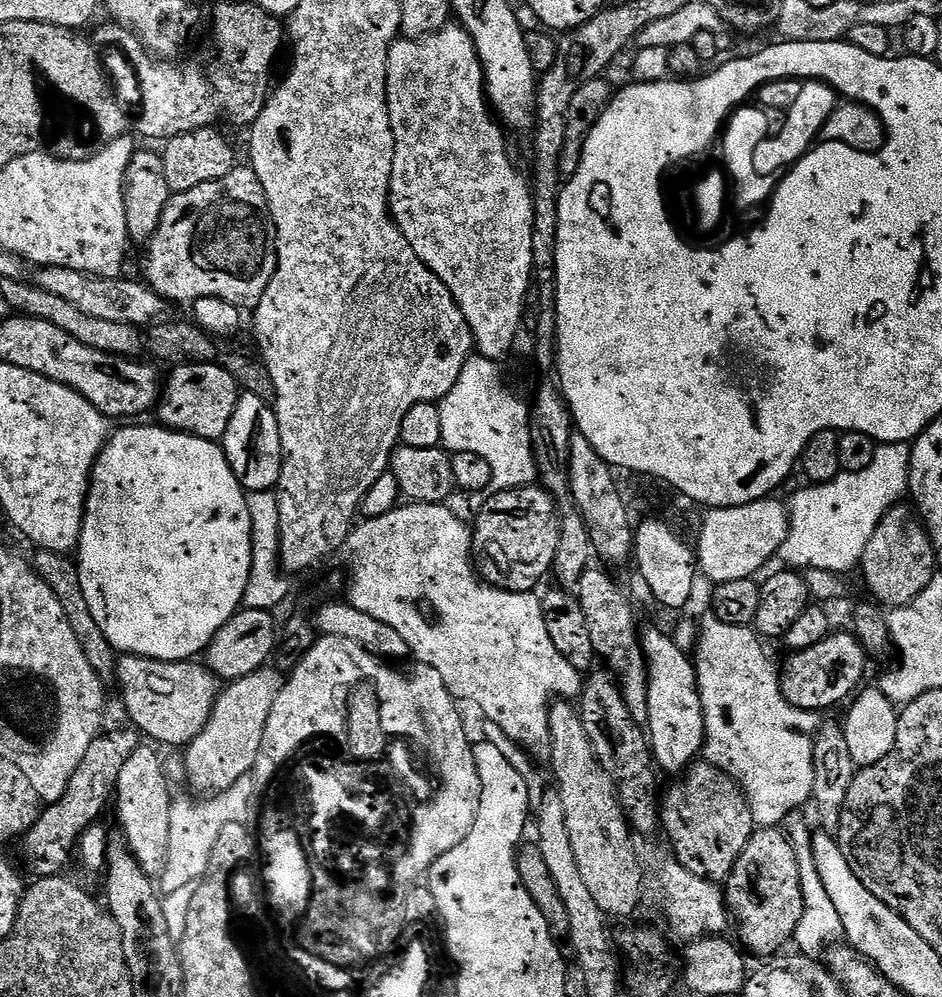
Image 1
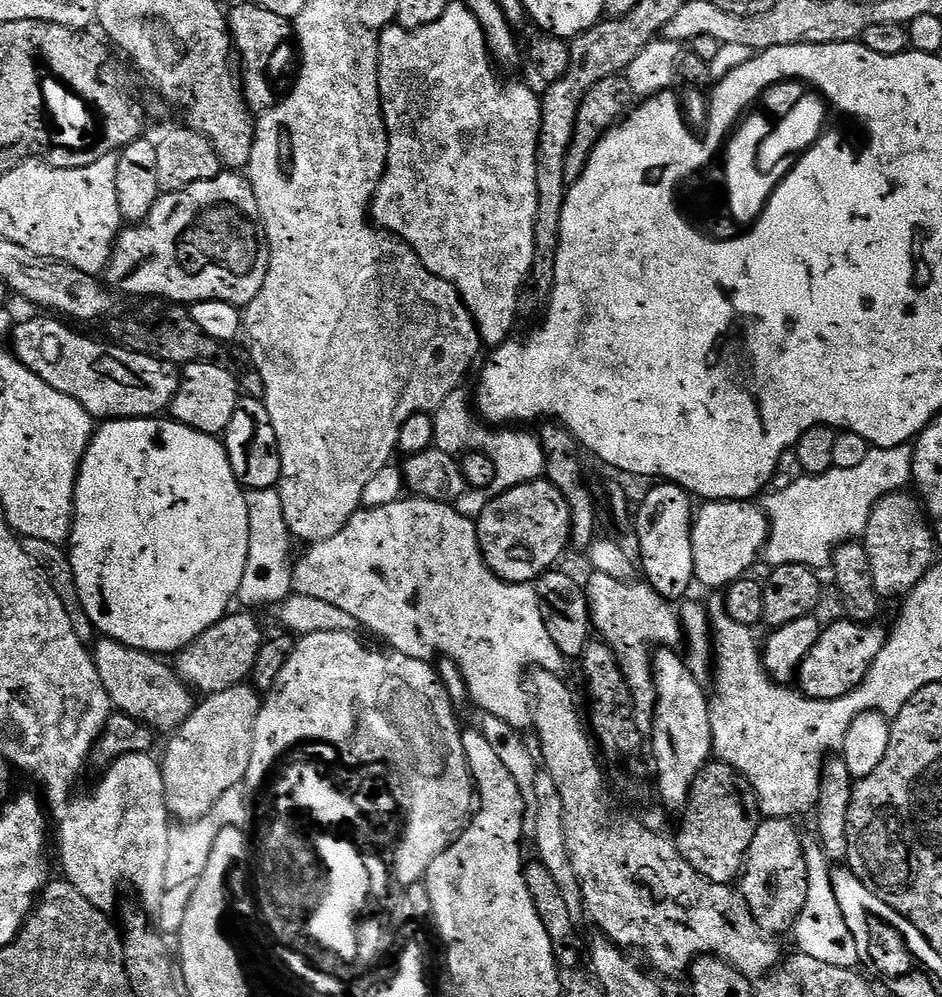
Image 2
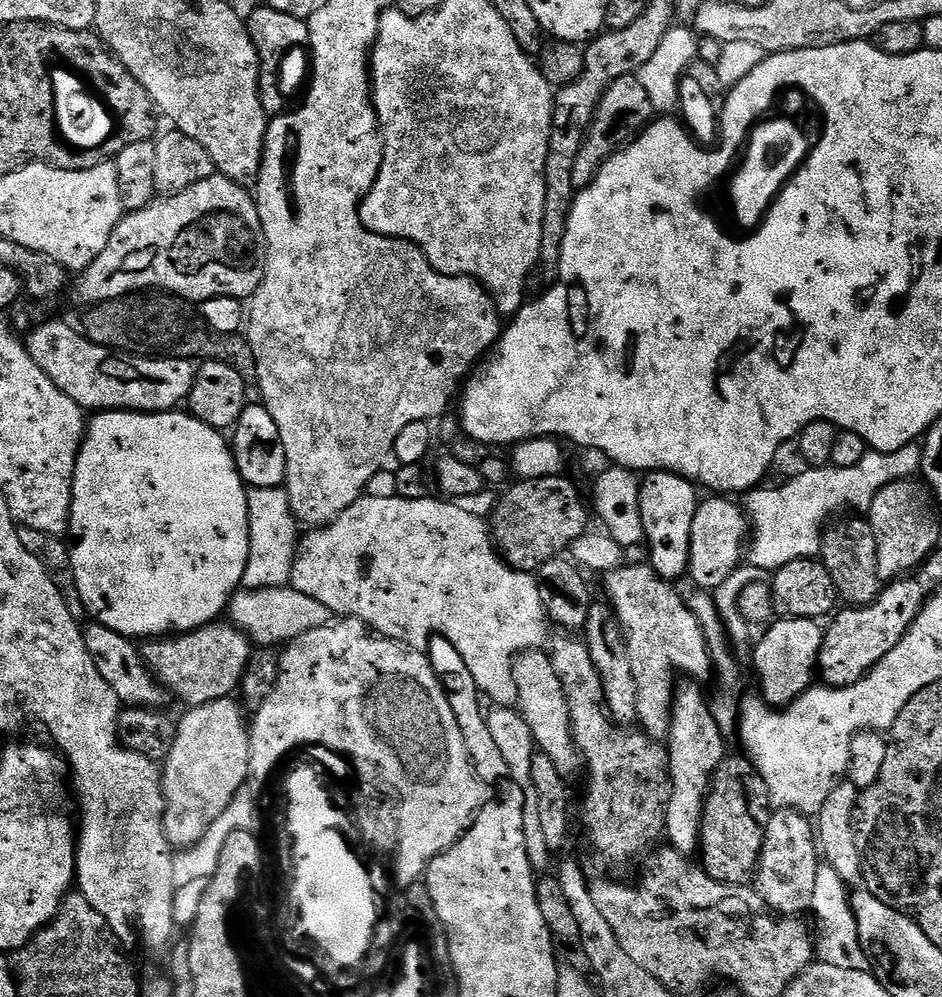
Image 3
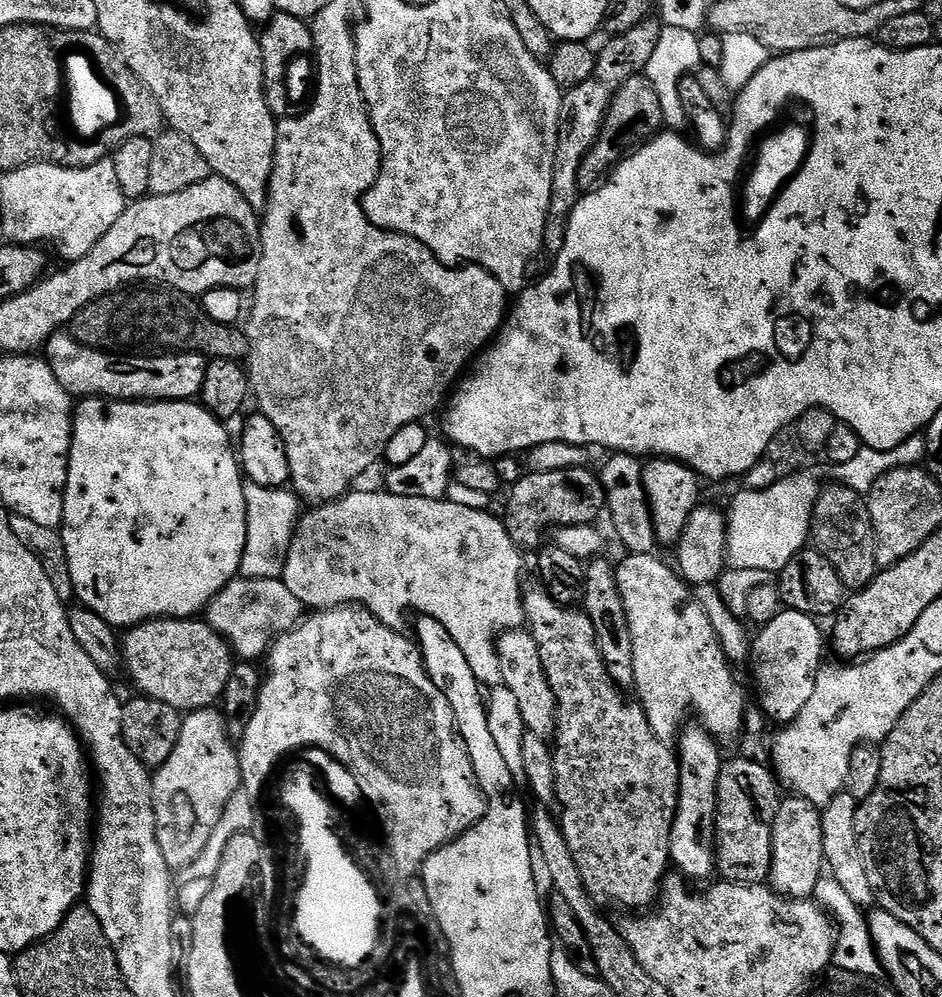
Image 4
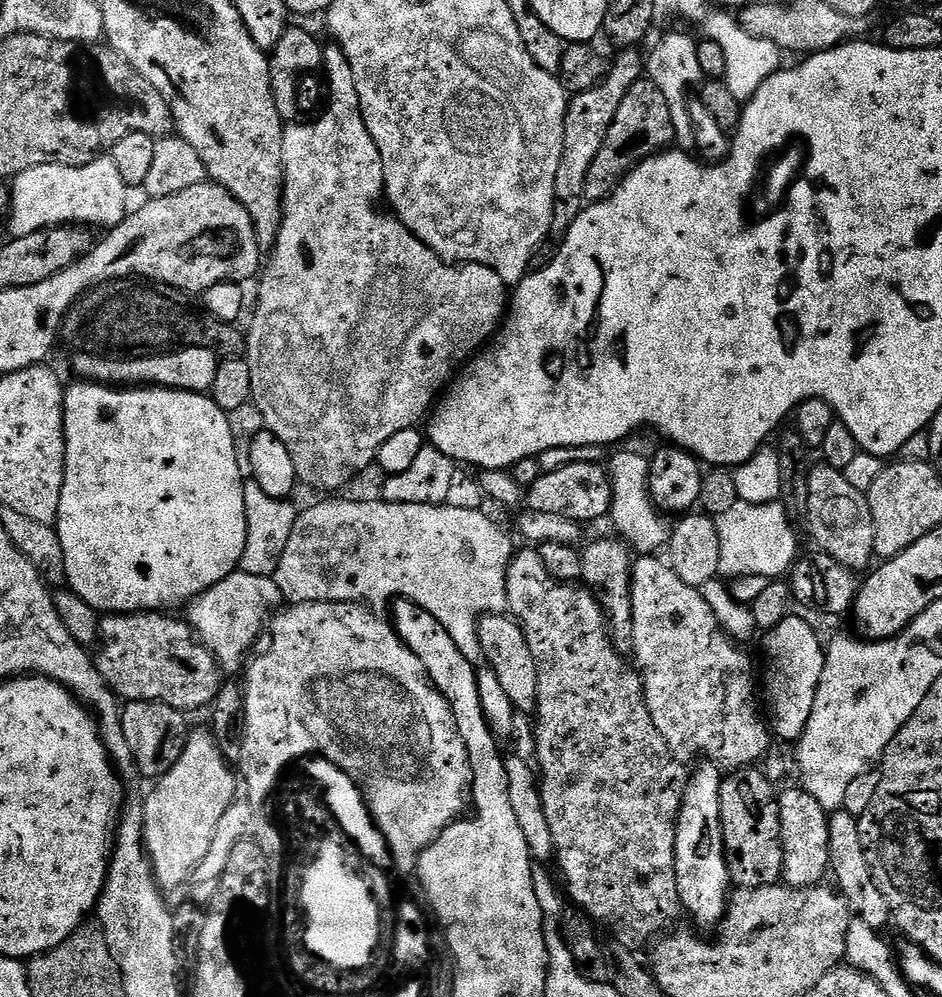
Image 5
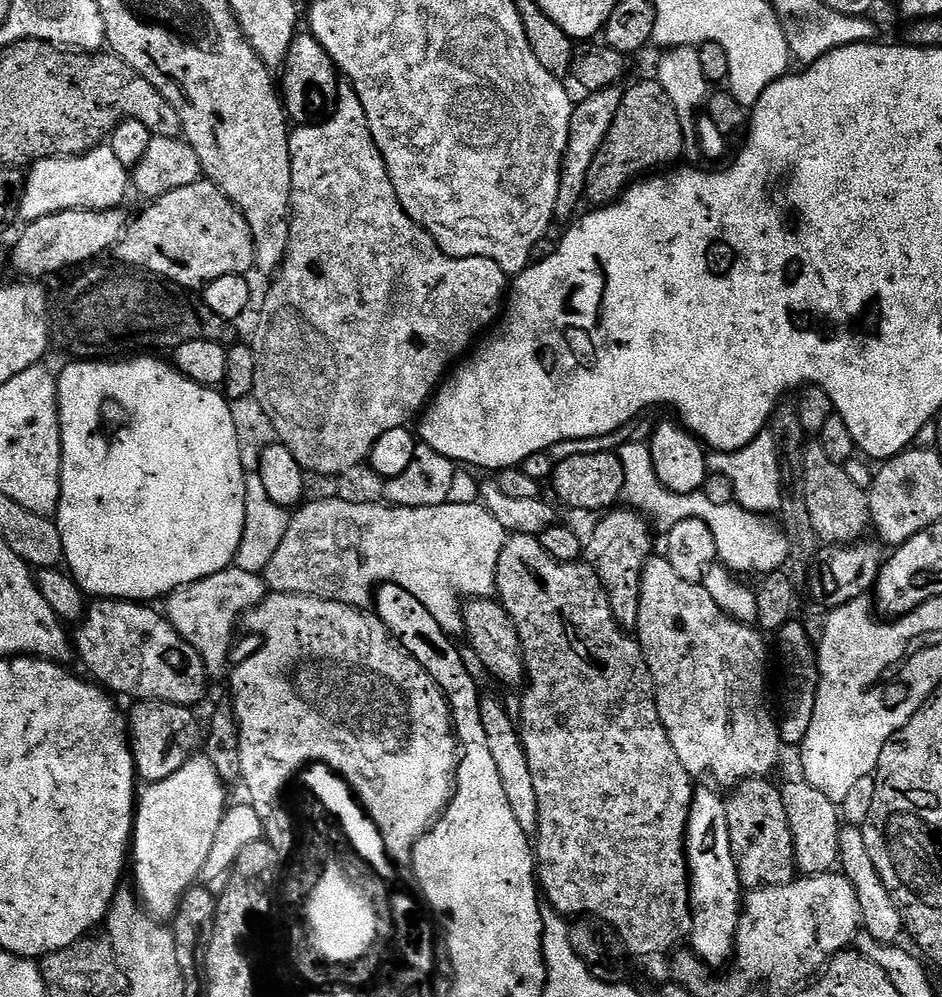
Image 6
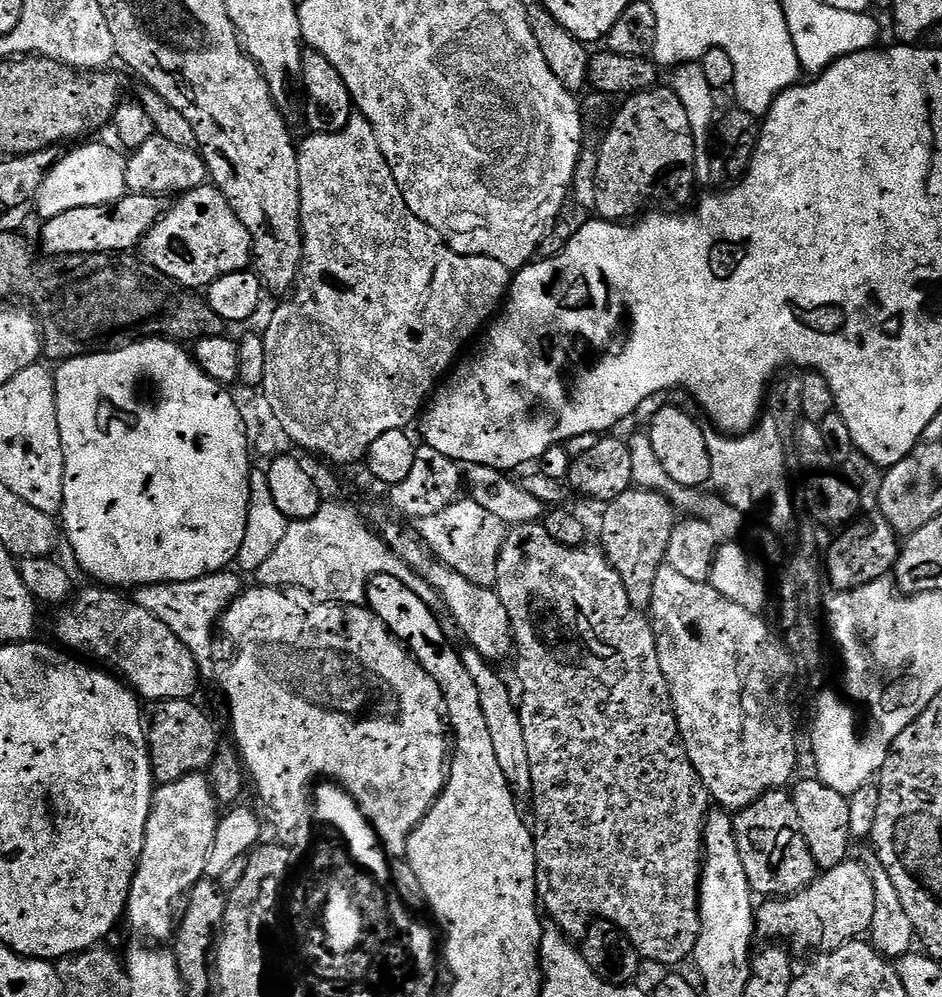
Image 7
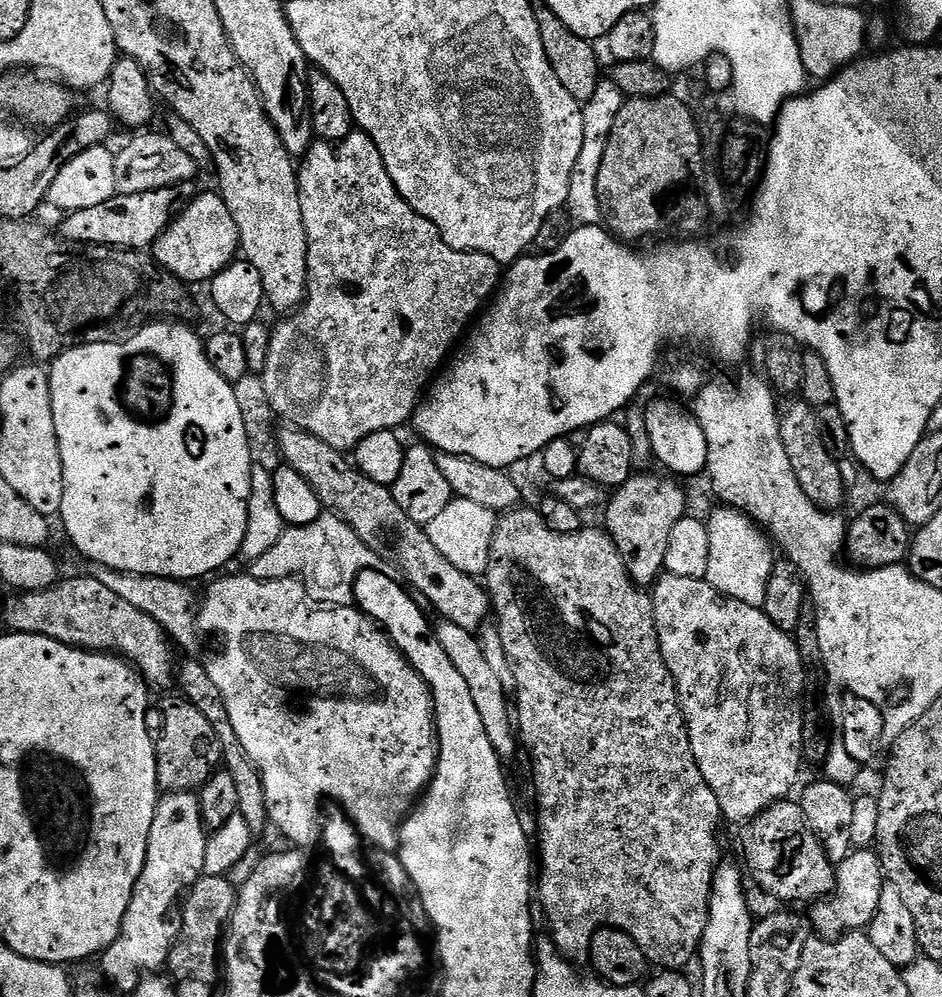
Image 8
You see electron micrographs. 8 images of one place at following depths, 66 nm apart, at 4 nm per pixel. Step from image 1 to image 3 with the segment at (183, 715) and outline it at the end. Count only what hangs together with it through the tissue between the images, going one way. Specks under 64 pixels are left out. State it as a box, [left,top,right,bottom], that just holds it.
[82,622,166,709]

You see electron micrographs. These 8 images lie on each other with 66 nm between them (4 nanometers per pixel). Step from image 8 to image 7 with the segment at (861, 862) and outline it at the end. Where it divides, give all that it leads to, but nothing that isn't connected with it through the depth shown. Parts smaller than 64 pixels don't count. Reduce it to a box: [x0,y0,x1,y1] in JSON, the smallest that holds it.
[756,858,874,952]

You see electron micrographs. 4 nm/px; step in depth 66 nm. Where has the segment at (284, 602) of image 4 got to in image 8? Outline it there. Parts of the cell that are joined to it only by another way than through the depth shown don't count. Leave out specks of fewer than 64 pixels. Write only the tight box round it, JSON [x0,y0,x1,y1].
[94,567,201,652]

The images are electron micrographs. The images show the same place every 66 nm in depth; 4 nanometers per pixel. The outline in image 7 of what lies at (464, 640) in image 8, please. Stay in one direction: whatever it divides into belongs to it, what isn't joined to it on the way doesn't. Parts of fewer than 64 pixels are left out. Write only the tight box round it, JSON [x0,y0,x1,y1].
[460,647,532,798]

